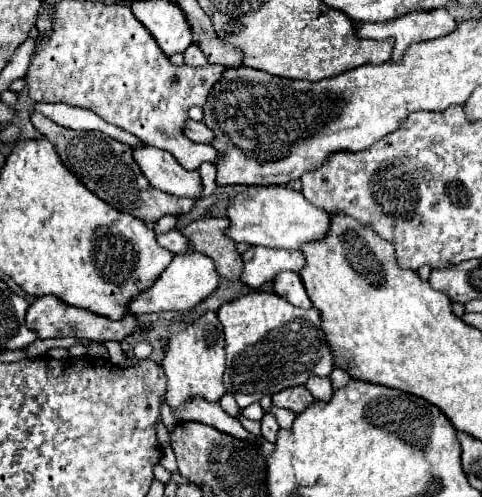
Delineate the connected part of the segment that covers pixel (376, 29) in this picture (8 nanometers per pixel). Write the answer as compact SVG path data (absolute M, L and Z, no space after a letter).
M441 8L433 12L409 12L409 16L399 16L397 20L377 24L355 24L355 28L361 38L395 38L393 62L399 62L411 44L447 36L457 30L457 22L445 8Z

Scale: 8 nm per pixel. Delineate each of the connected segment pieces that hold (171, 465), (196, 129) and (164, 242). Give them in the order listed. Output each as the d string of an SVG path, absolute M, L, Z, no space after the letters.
M170 445L162 449L159 463L170 473L177 471L175 454Z
M195 120L187 122L185 136L193 142L199 142L199 144L213 144L213 140L215 140L213 130L209 130L203 122L195 122Z
M171 230L171 232L163 234L163 236L157 236L157 240L159 240L159 246L167 248L173 254L187 254L187 252L191 252L189 240L177 230Z

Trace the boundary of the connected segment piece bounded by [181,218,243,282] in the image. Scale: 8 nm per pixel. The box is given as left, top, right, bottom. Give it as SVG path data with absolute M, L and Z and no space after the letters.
M201 218L185 226L181 232L191 240L197 252L207 254L215 262L221 278L235 282L243 272L243 260L235 250L235 242L225 234L227 228L227 218Z

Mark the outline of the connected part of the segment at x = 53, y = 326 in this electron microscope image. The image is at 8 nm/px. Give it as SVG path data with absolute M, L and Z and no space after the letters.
M43 296L43 298L37 298L27 308L27 328L37 330L39 338L73 336L73 338L89 338L89 340L95 340L95 342L109 342L109 340L123 342L127 336L135 334L141 328L141 322L133 314L123 316L121 320L111 320L111 318L105 318L105 316L97 316L89 310L77 310L77 308L65 304L63 300L59 300L57 296Z

